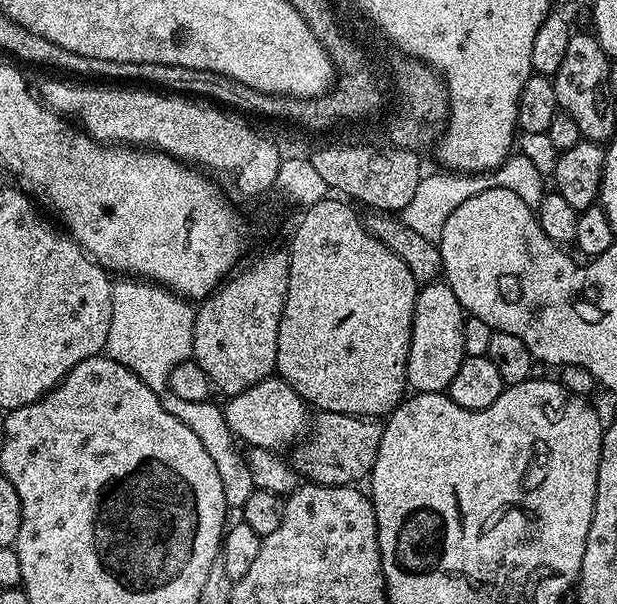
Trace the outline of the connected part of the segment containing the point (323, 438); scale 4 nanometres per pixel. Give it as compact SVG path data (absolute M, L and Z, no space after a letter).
M324 413L317 421L315 418L314 428L291 450L290 464L301 478L309 477L313 486L355 486L371 474L383 434L383 424L371 417Z

